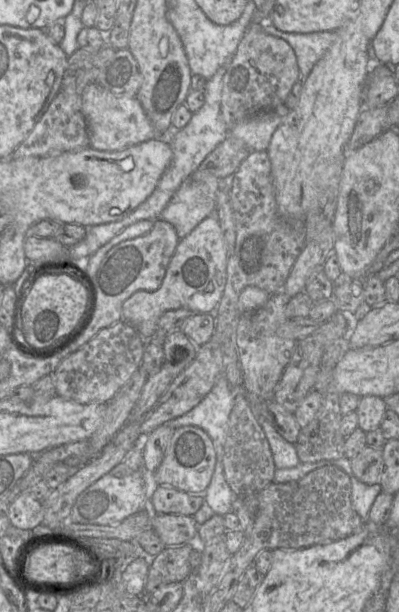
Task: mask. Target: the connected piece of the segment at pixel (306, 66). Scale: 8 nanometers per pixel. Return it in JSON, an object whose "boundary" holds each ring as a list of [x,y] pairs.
{"boundary":[[[269,20],[264,21],[262,26],[267,34],[285,40],[292,47],[302,80],[310,74],[314,65],[325,55],[337,34],[336,31],[287,33],[275,28]]]}

